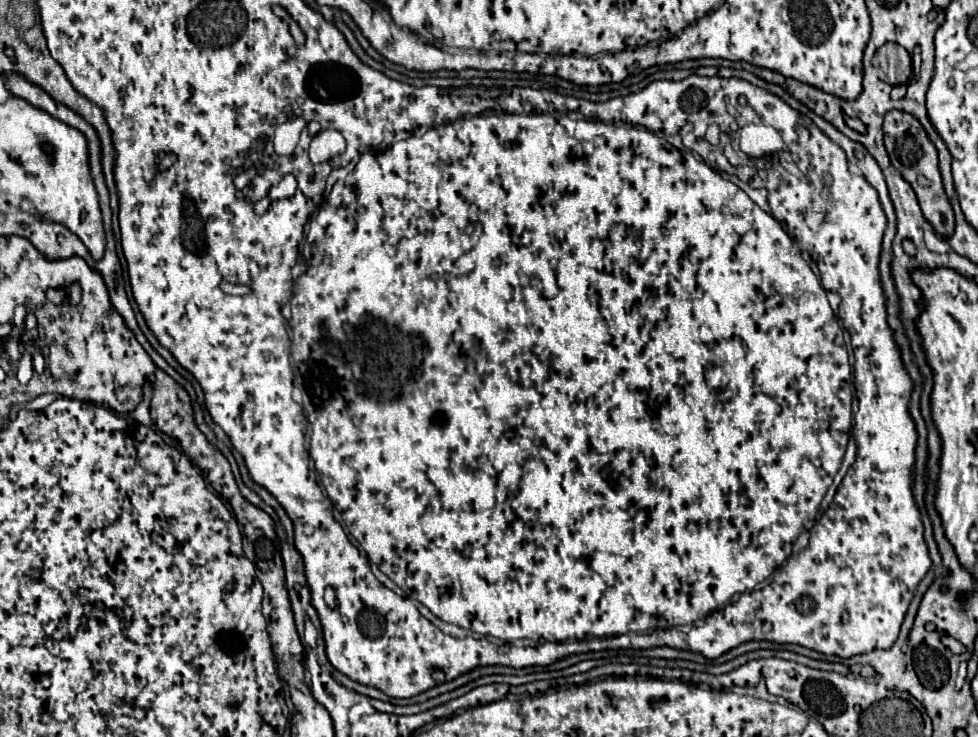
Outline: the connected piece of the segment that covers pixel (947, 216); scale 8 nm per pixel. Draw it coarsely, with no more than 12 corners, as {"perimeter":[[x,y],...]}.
{"perimeter":[[902,110],[884,118],[894,168],[912,184],[926,220],[954,232],[936,148]]}

